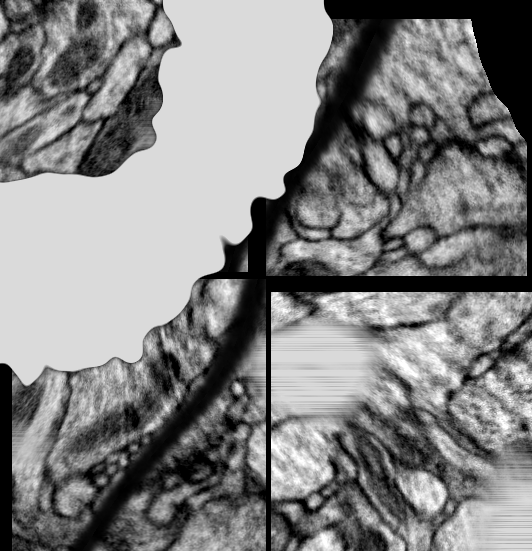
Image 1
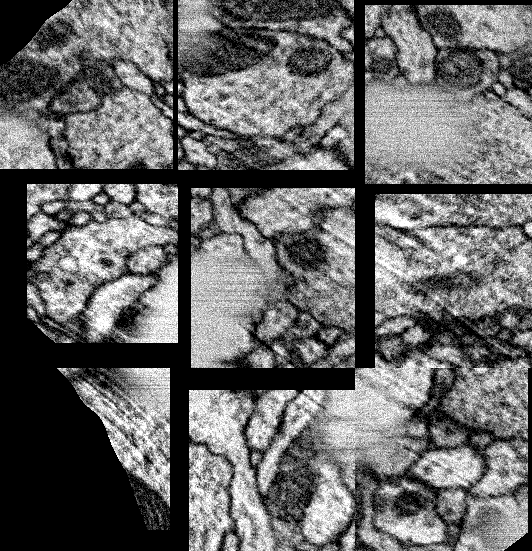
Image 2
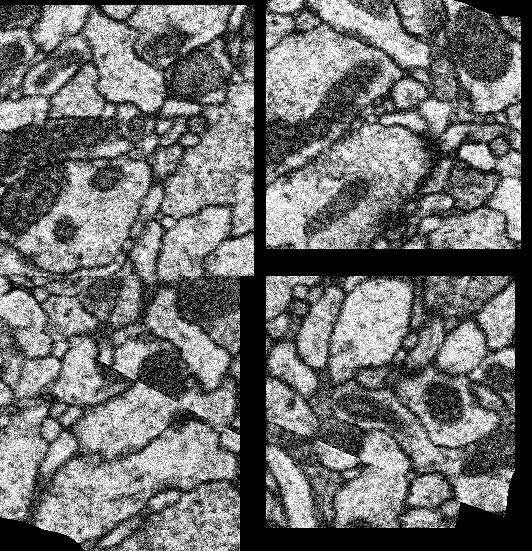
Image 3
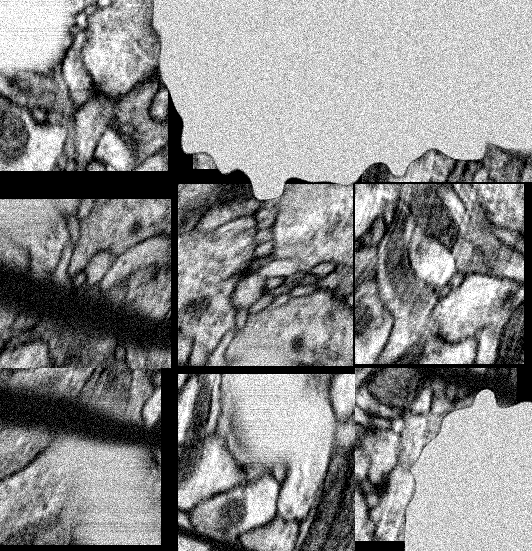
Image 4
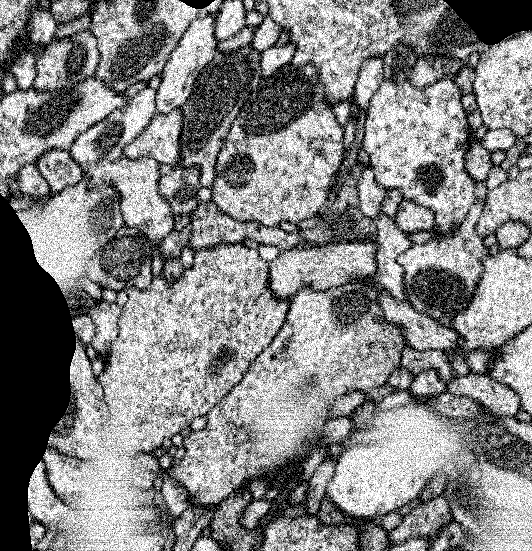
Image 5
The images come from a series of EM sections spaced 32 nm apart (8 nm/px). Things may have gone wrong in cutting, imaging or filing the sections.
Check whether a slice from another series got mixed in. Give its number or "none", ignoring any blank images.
none

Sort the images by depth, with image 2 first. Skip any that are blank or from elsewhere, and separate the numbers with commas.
2, 5, 4, 1, 3

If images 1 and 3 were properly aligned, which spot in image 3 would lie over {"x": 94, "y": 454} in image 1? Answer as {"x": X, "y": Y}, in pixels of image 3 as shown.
{"x": 369, "y": 91}

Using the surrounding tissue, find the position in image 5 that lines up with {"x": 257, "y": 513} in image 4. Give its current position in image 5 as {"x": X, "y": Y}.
{"x": 136, "y": 120}

